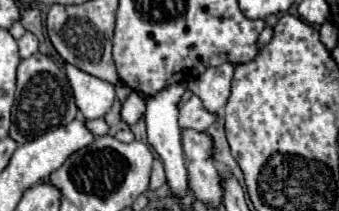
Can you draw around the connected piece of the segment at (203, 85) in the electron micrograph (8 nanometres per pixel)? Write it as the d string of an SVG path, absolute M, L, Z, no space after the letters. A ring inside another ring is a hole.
M224 62L216 68L208 68L196 80L188 82L188 88L198 94L198 98L202 100L202 106L208 112L218 114L220 108L224 108L224 104L228 102L232 74L234 74L234 66L230 62Z

